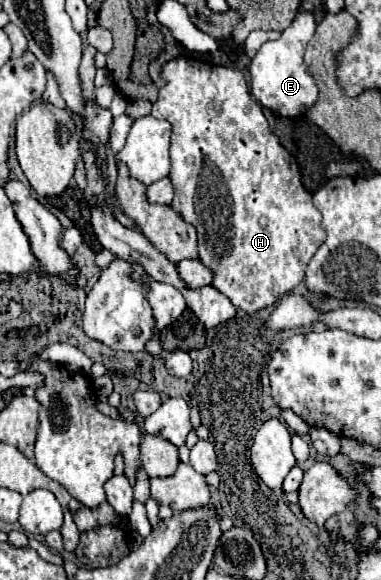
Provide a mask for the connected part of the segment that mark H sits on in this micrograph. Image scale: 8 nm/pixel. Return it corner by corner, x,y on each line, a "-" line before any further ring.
177,58
165,64
163,68
163,78
167,80
167,84
159,90
159,98
153,104
151,114
163,120
169,120
173,124
173,136
171,136
171,180
173,186
177,188
177,196
173,198
173,208
177,208
177,212
189,220
189,224
193,224
197,228
197,238
199,238
199,260
203,264
209,264
209,268
213,268
215,272
215,280
213,286
223,292
235,308
241,308
245,312
255,312
267,306
273,306
281,296
289,294
291,290
295,290
299,286
299,282
305,278
305,268
309,264
309,260
313,258
313,254
317,252
317,248
323,244
325,240
325,228
321,226
321,212
313,206
311,194
306,190
301,181
301,173
299,167
293,158
293,154
289,150
285,150
279,142
279,138
269,130
267,118
263,116
263,110
259,106
257,100
253,100
249,86
245,82
245,76
239,70
233,68
213,65
193,58

